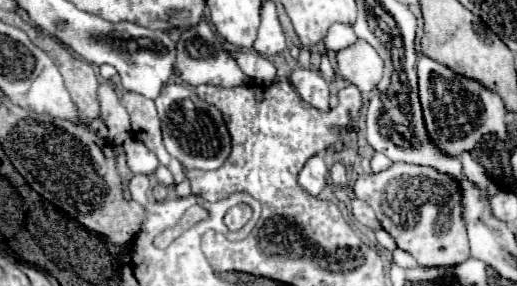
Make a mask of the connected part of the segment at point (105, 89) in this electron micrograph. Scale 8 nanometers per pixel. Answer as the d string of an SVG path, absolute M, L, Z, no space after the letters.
M99 84L97 100L101 106L101 120L109 130L107 140L113 146L123 144L123 140L131 136L131 124L129 124L129 114L123 108L121 100L117 98L113 84Z

